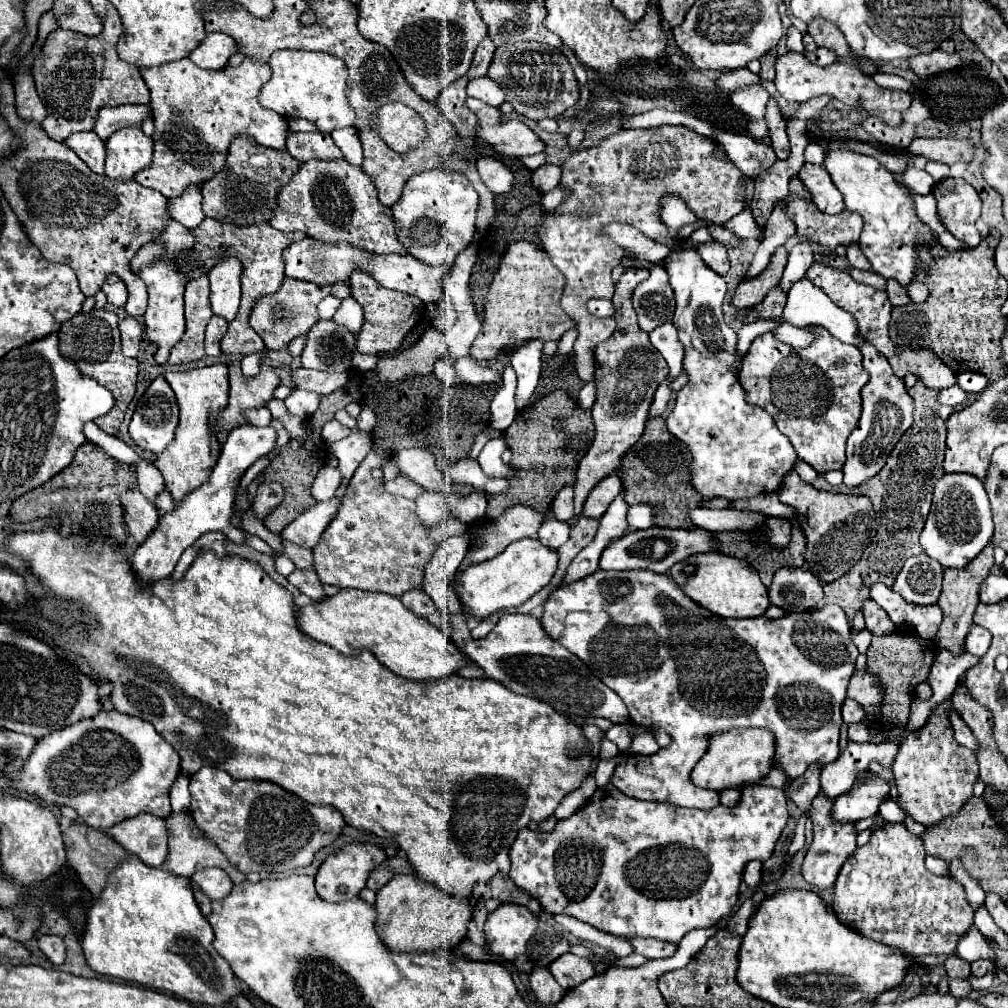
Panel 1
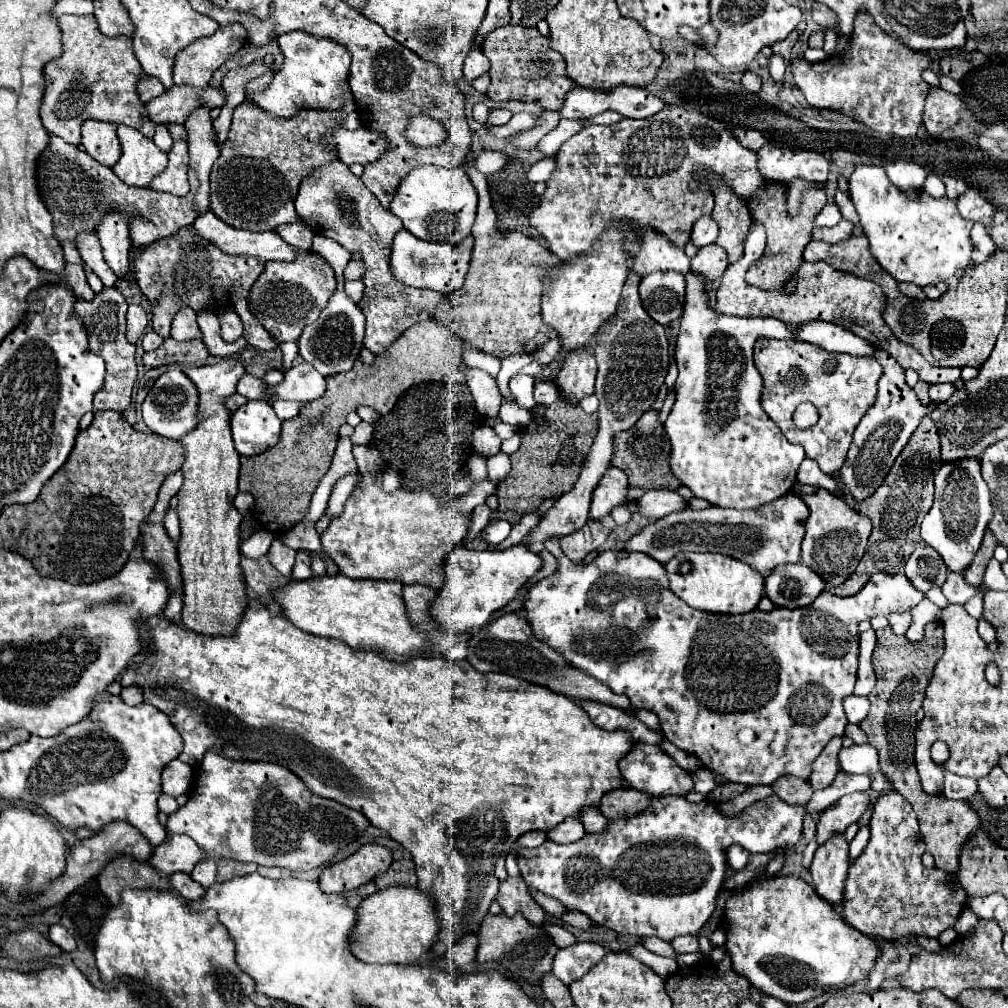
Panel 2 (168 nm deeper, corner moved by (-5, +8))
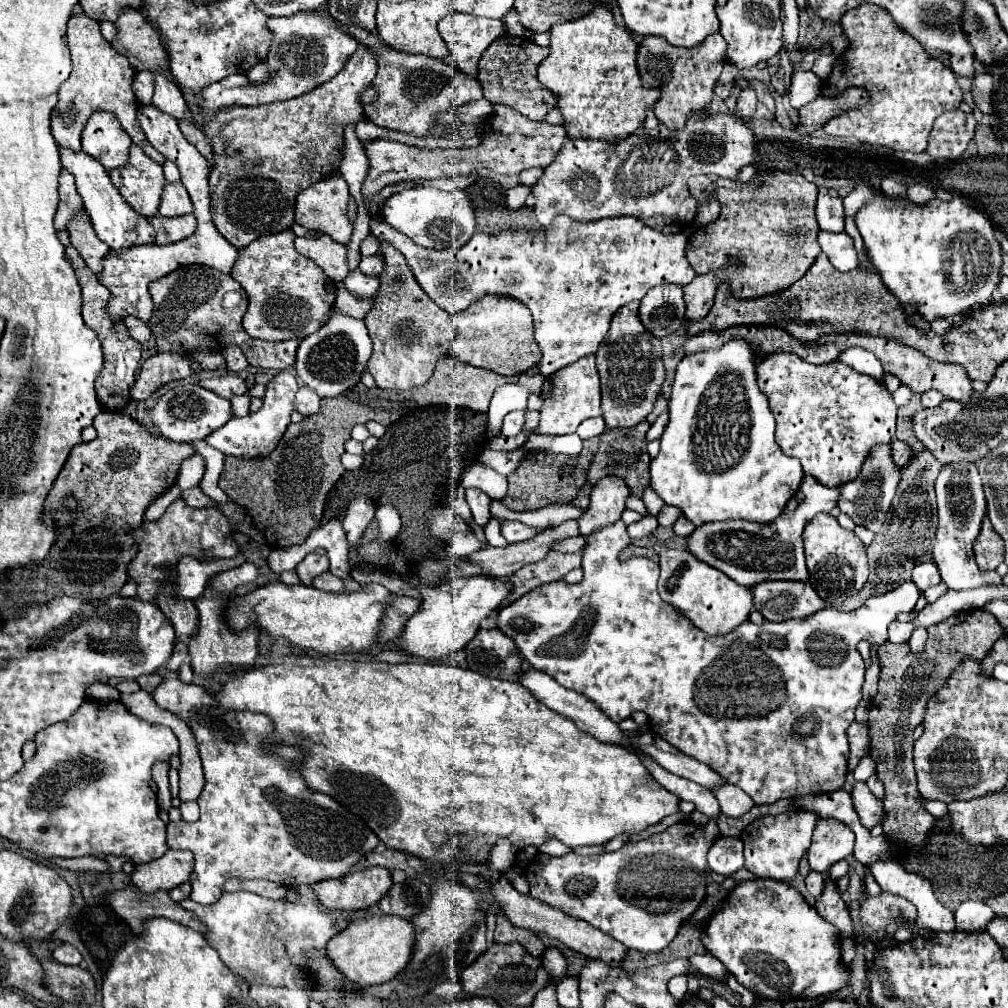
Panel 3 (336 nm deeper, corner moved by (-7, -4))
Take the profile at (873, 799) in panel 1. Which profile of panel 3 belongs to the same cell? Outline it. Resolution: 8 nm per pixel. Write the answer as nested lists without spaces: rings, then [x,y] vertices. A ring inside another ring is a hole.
[[[822,819],[814,829],[812,845],[808,849],[810,869],[826,873],[836,861],[850,857],[852,849],[854,849],[852,829],[838,819]]]

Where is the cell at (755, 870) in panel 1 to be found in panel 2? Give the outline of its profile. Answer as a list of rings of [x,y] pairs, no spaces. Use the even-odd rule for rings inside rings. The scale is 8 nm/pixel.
[[[730,845],[730,847],[726,849],[726,863],[728,863],[728,867],[734,869],[734,871],[744,869],[746,863],[748,863],[748,857],[750,857],[750,853],[748,853],[744,847],[740,847],[740,845]]]

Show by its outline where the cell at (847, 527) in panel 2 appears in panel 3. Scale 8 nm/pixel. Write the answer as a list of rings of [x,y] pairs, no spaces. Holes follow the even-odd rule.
[[[818,513],[804,529],[806,565],[810,571],[810,585],[824,599],[826,605],[836,605],[850,595],[856,595],[868,579],[868,555],[864,543],[840,527],[838,519],[830,513]]]

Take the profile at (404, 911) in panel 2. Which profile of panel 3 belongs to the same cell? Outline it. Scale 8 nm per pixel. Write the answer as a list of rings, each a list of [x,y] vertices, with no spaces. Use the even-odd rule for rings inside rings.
[[[384,913],[368,915],[352,921],[342,933],[328,941],[326,949],[328,957],[340,969],[340,973],[352,983],[360,987],[386,983],[392,981],[392,977],[410,963],[410,957],[414,953],[414,925],[412,921],[400,917],[386,917]]]

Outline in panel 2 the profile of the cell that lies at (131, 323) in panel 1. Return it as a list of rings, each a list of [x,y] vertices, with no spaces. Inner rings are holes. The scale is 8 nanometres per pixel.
[[[130,305],[128,313],[126,313],[126,323],[128,323],[126,337],[128,337],[128,341],[136,343],[146,333],[148,315],[146,315],[146,311],[140,305]]]

